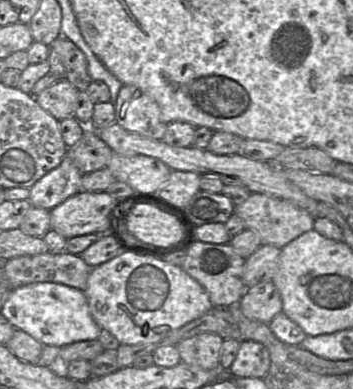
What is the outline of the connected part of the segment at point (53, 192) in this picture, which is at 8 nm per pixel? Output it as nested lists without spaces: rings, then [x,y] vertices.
[[[67,155],[29,190],[33,207],[51,210],[81,191],[83,174]]]

